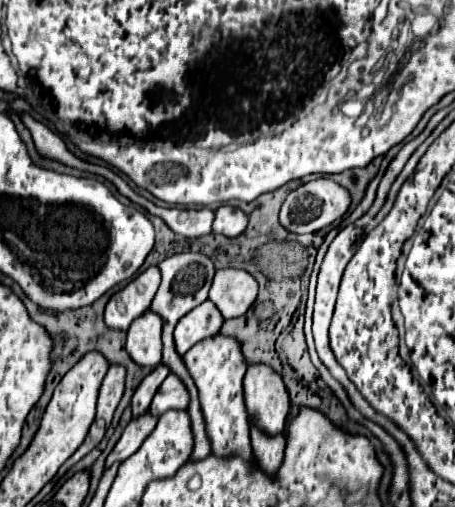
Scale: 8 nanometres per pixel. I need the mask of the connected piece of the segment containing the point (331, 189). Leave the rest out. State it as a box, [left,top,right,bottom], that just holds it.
[279,179,351,233]

